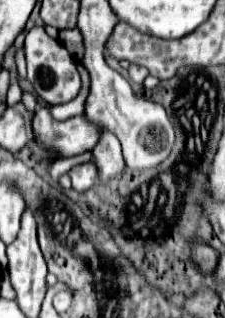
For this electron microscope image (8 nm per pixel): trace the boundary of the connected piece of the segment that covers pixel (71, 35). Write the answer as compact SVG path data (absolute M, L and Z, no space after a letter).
M65 29L65 31L59 31L59 41L65 45L65 49L69 49L69 53L73 57L81 57L83 55L83 39L81 39L81 33L79 29Z

